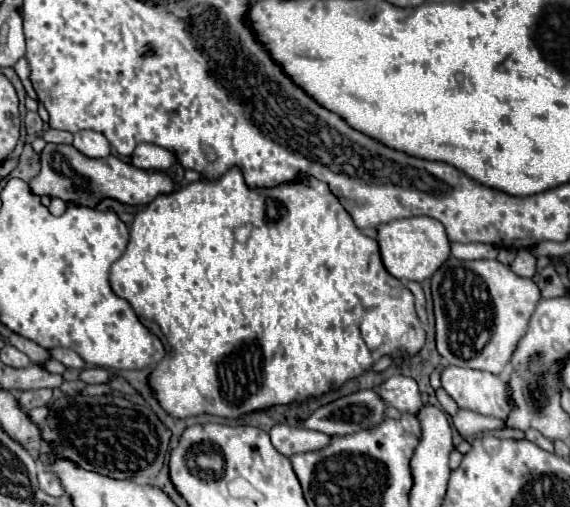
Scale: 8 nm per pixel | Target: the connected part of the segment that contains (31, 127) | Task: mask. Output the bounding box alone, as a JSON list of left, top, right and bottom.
[24,111,44,135]

